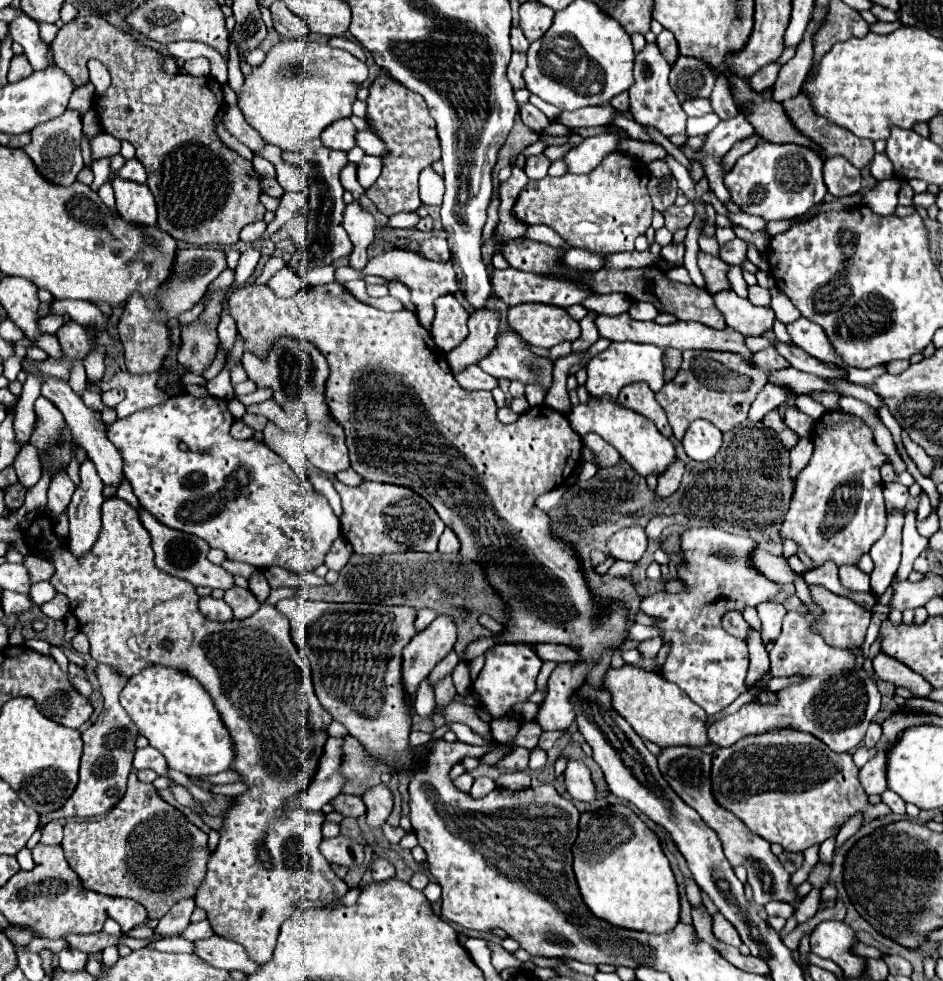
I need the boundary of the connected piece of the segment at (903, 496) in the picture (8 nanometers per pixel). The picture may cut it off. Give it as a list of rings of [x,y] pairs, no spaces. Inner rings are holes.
[[[888,482],[884,484],[884,500],[886,500],[886,512],[892,514],[892,510],[904,510],[908,502],[908,488],[900,482]]]

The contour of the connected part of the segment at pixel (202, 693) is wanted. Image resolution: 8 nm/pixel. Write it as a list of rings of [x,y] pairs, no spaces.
[[[170,666],[144,668],[140,674],[128,680],[124,690],[120,692],[120,704],[128,712],[132,722],[138,726],[140,734],[144,734],[150,740],[150,746],[164,754],[170,768],[184,772],[188,776],[214,776],[232,768],[234,762],[232,736],[228,734],[228,728],[224,726],[210,694],[190,674],[184,674],[182,670],[172,670]]]

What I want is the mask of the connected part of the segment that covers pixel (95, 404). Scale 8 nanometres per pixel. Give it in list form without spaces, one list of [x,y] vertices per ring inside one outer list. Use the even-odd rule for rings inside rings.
[[[86,389],[83,392],[82,400],[91,409],[102,412],[103,410],[109,409],[101,400],[101,395],[91,392]]]

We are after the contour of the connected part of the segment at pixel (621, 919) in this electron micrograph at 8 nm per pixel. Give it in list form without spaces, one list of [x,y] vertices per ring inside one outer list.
[[[612,804],[606,810],[586,812],[580,816],[580,834],[574,842],[574,868],[584,904],[588,910],[592,910],[592,914],[596,914],[596,918],[606,920],[612,926],[652,934],[670,932],[678,924],[678,888],[668,858],[660,850],[658,836],[638,818],[636,812],[632,812],[632,808]]]

